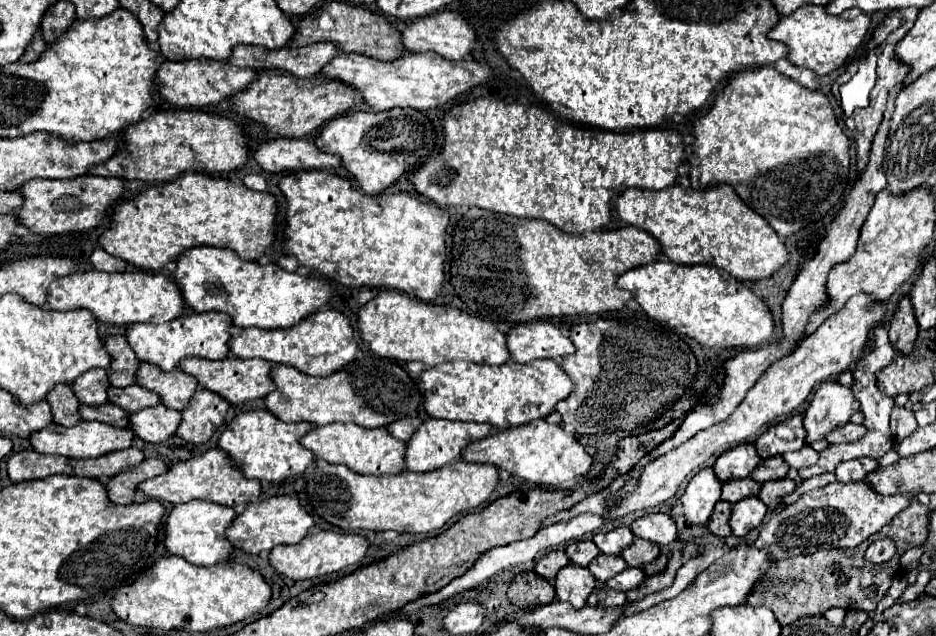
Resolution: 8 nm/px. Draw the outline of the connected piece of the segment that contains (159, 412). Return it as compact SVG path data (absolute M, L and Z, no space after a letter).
M155 405L133 413L129 419L129 427L139 439L147 443L163 443L175 435L179 427L179 419L181 419L179 411L171 411L169 407Z

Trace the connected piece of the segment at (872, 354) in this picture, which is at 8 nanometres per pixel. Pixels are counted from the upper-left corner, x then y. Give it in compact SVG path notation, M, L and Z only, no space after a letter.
M887 325L883 327L877 327L875 333L873 333L873 345L871 345L871 351L855 365L853 369L853 377L855 377L855 383L853 383L853 395L857 397L857 401L861 403L861 412L865 415L865 427L867 427L867 437L861 437L857 443L845 443L845 445L829 445L827 451L821 451L821 459L817 461L817 465L809 467L809 469L801 469L799 471L799 477L801 479L809 479L809 477L815 477L815 475L821 475L821 473L829 473L829 471L835 471L835 467L839 463L845 463L849 459L859 459L859 457L883 457L891 447L893 447L893 435L891 435L891 427L889 427L889 421L891 421L891 409L895 405L895 401L887 395L883 395L877 387L877 373L883 371L883 367L889 367L891 361L895 357L895 349L891 347L889 343L889 337L887 337Z

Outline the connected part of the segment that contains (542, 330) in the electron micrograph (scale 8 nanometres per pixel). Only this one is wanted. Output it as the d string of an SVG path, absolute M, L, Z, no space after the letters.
M527 321L515 325L507 335L507 345L517 363L531 363L543 357L559 361L561 357L575 353L575 345L569 335L547 321Z

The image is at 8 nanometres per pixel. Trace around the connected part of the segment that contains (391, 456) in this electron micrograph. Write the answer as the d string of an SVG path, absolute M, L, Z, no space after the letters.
M331 423L309 431L301 439L301 445L327 463L347 465L351 471L363 475L397 475L405 469L403 453L407 445L399 443L399 439L391 439L391 435L387 435L387 429L363 429L353 423Z

